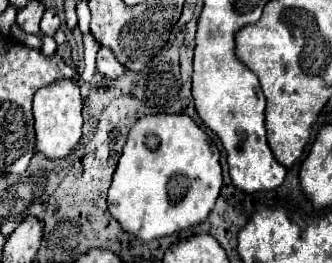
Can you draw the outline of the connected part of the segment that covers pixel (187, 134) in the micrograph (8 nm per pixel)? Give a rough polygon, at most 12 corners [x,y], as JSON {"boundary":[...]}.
{"boundary":[[186,114],[128,132],[108,208],[144,242],[200,224],[220,150]]}

